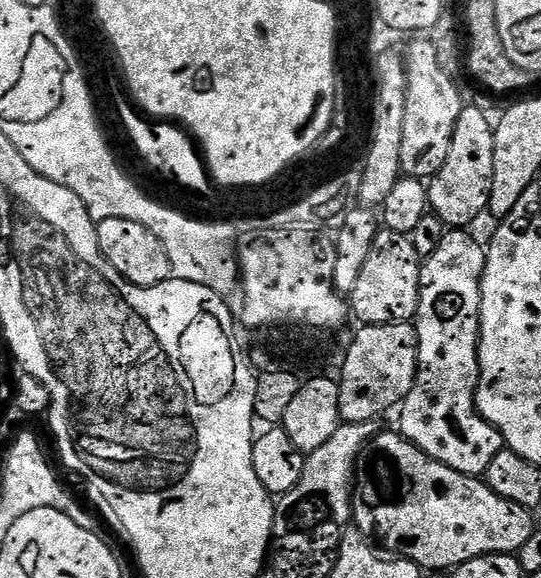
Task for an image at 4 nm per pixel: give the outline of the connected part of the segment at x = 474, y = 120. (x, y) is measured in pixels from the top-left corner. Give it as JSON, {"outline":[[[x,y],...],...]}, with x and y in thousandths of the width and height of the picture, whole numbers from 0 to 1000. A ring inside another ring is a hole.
{"outline":[[[856,182],[850,208],[843,208],[843,228],[835,228],[828,277],[791,315],[795,363],[826,394],[869,394],[889,370],[900,369],[909,325],[913,220],[909,204],[906,211],[887,185]]]}

